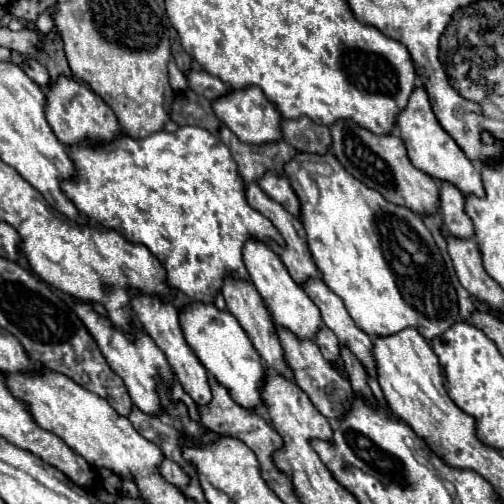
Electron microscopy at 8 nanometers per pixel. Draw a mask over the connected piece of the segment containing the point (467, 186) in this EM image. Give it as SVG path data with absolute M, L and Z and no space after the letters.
M417 87L413 91L409 105L401 111L401 115L397 119L397 129L399 129L399 133L407 145L409 159L417 169L421 169L423 173L427 173L429 177L433 177L437 181L447 181L447 183L455 185L459 191L463 191L463 195L475 195L475 197L485 195L485 189L481 183L481 169L465 157L461 147L439 125L435 113L431 109L427 91L423 87Z

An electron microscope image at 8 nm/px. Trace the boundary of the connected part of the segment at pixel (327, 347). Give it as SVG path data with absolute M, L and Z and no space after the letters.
M321 327L321 331L317 333L317 339L315 339L317 347L321 349L323 357L331 363L339 363L341 361L341 343L339 339L335 337L335 333L329 329L329 327Z

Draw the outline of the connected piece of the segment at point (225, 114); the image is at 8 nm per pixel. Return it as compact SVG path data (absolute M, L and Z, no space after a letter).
M247 87L243 91L231 91L231 95L227 95L227 99L217 99L213 103L215 115L219 115L219 119L223 123L227 123L227 127L243 141L249 145L265 145L265 143L275 143L283 137L281 133L281 113L277 109L275 103L269 103L269 99L265 97L265 93L259 87Z

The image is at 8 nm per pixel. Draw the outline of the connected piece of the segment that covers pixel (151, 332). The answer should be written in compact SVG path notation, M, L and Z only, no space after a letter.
M143 299L143 303L135 303L135 315L139 319L139 323L143 325L145 333L155 341L155 345L165 353L167 361L173 367L173 373L177 377L177 381L181 383L181 387L185 389L187 395L191 395L191 399L201 407L211 403L211 387L209 387L209 377L207 377L207 369L203 367L203 363L197 359L197 355L193 353L193 349L187 345L183 329L179 325L179 313L173 305L169 303L155 303L155 299Z

